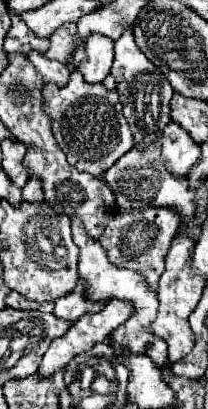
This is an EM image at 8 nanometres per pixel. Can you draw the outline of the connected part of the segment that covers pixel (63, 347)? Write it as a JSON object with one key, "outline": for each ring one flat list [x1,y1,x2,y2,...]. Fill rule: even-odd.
{"outline":[[111,300,101,312,97,312,97,314,85,314,85,318,79,318,79,320,69,328,69,332,67,332,65,336,61,336,61,338,57,338,57,340,51,342,49,350,47,350,45,356,43,356,43,362,41,362,39,370,37,370,37,374,39,374,41,378,47,378,47,376,55,374,57,370,63,370,77,354,87,352,87,350,91,350,97,342,107,340,109,334,115,330,115,326,121,326,121,324,131,316,131,312,133,312,133,308,131,308,129,302]]}

